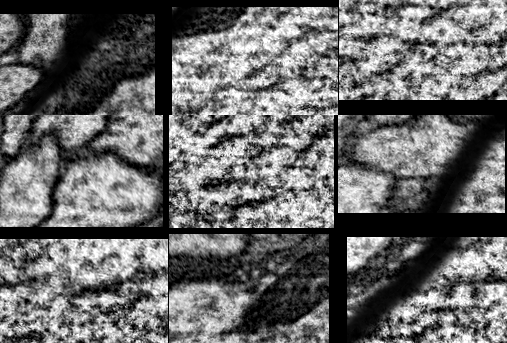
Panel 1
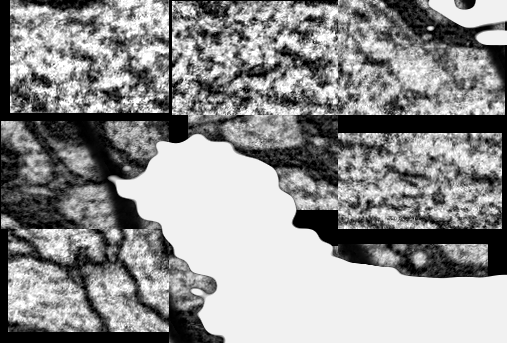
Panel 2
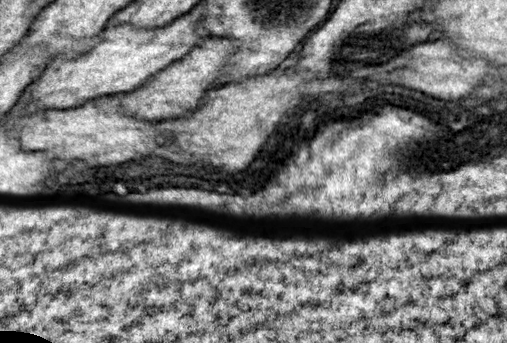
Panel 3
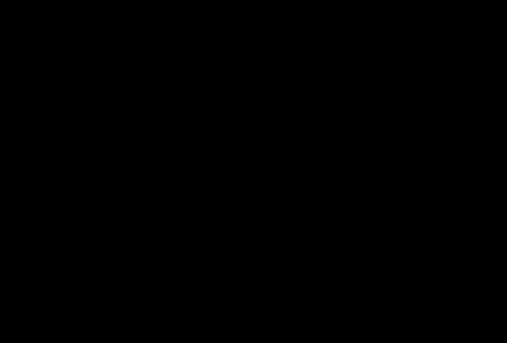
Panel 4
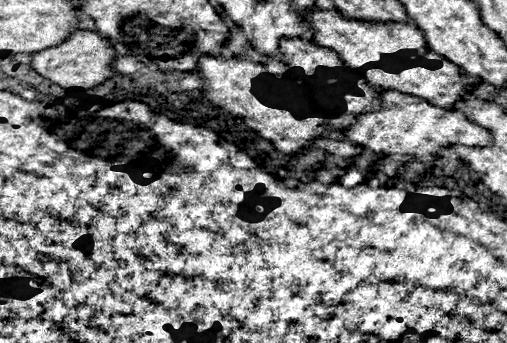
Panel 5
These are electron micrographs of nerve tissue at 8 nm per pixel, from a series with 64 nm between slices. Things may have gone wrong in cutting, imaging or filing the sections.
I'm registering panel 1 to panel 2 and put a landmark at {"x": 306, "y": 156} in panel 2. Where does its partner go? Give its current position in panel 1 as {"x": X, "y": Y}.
{"x": 175, "y": 264}

